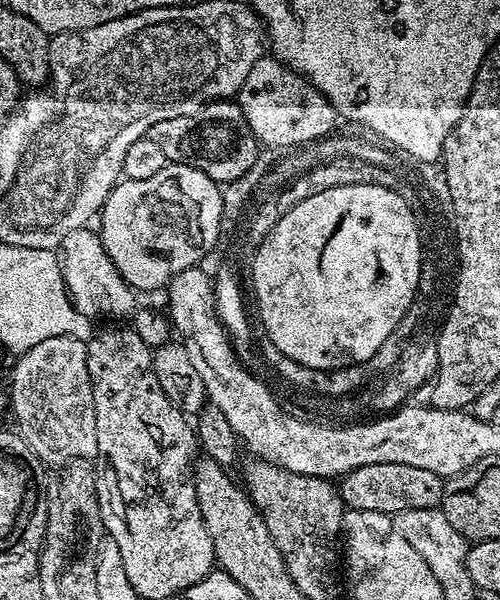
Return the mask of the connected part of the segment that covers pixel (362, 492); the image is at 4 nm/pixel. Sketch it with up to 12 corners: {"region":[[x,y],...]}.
{"region":[[406,463],[345,473],[347,508],[437,508],[445,478]]}

